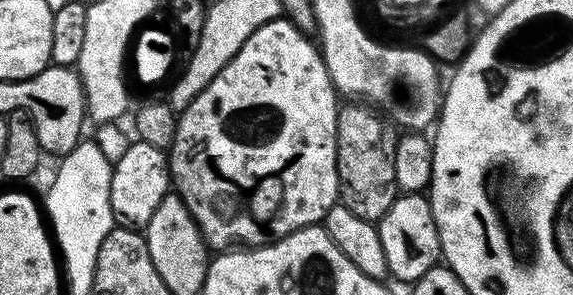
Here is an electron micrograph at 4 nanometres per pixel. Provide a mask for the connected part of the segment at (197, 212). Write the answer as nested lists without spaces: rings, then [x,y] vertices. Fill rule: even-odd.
[[[280,16],[269,24],[257,28],[249,40],[221,68],[219,75],[200,89],[199,95],[178,115],[175,123],[175,138],[169,151],[169,169],[174,189],[186,203],[195,223],[203,233],[203,240],[208,247],[219,252],[232,248],[254,248],[266,246],[277,238],[284,238],[306,226],[322,223],[324,216],[339,202],[339,177],[337,176],[337,120],[339,119],[340,95],[331,83],[327,65],[323,62],[320,47],[310,42],[308,35],[300,30],[290,18]]]

